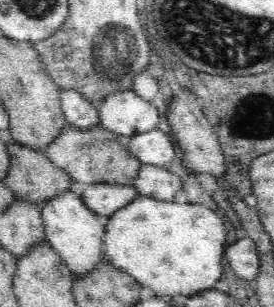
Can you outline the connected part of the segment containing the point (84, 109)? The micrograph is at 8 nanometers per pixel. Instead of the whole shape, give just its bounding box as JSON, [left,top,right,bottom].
[60,89,100,129]

